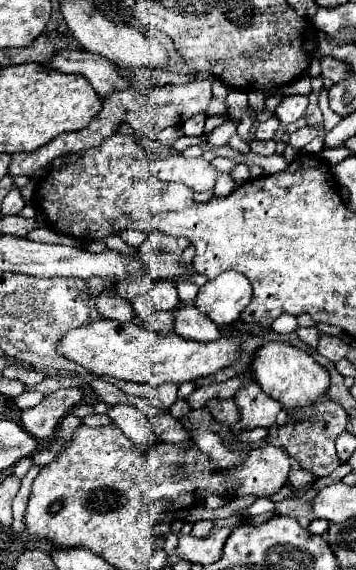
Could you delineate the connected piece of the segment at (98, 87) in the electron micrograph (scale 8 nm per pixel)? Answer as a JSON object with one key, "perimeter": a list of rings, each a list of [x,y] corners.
{"perimeter":[[[61,51],[47,65],[63,73],[83,75],[101,97],[103,93],[111,95],[113,91],[123,91],[131,85],[123,75],[119,75],[117,67],[109,63],[109,59],[87,51]]]}

